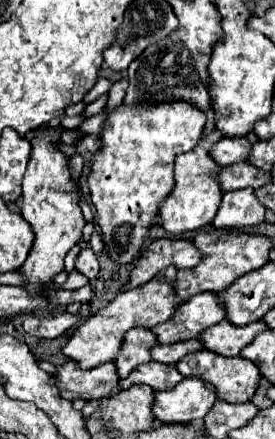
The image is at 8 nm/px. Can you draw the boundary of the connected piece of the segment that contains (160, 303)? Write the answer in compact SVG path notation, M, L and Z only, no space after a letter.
M166 268L164 272L158 272L158 276L154 276L150 282L146 282L134 290L118 294L106 308L98 310L86 322L82 322L74 330L70 340L60 348L60 352L68 360L74 360L78 364L78 368L84 368L84 370L110 362L112 356L116 356L116 352L120 352L124 332L128 332L130 328L136 328L136 326L152 328L156 324L166 322L172 316L176 306L182 302L176 294L172 294L172 284L174 284L176 272L178 272L176 268Z

